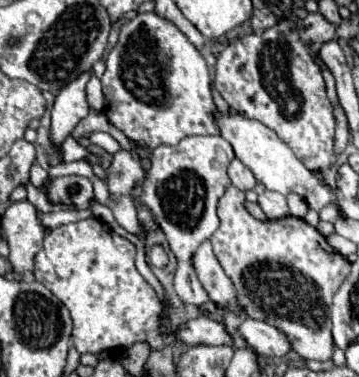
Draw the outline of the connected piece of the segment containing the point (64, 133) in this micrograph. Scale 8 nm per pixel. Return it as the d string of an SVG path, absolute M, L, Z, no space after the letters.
M91 72L79 74L73 82L67 82L59 94L55 96L55 104L51 110L51 142L63 150L63 140L73 132L79 120L89 114L89 102L85 86L91 78Z

